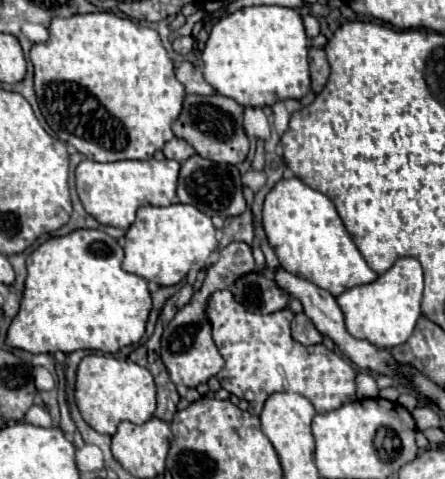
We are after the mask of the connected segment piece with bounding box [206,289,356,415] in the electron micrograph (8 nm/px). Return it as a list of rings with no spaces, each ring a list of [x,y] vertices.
[[[222,289],[210,295],[206,317],[212,325],[214,343],[226,361],[216,377],[228,393],[250,403],[252,415],[260,415],[264,401],[276,391],[304,395],[314,405],[316,413],[330,413],[356,399],[356,371],[352,365],[334,351],[328,351],[324,345],[304,347],[296,343],[290,335],[294,313],[288,307],[270,315],[256,315],[234,301],[228,289]]]

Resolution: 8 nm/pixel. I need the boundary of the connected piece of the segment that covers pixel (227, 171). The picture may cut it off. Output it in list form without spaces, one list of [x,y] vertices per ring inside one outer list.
[[[192,155],[190,159],[186,159],[182,163],[180,177],[178,177],[178,199],[180,199],[180,203],[194,205],[208,217],[218,215],[218,217],[226,219],[226,217],[240,215],[246,209],[238,169],[228,163],[214,163],[214,161],[202,159],[200,155]]]

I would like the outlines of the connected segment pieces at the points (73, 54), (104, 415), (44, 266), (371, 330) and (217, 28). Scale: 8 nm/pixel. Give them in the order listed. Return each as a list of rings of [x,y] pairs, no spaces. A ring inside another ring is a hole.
[[[96,11],[96,13],[86,13],[86,15],[72,15],[72,17],[54,17],[50,27],[50,37],[48,41],[44,43],[36,43],[32,45],[28,57],[34,65],[34,91],[36,91],[36,97],[38,97],[38,105],[40,105],[40,111],[46,119],[46,123],[50,125],[50,129],[56,133],[56,137],[68,145],[74,145],[78,149],[78,153],[86,155],[88,159],[92,161],[100,161],[100,163],[106,163],[106,161],[124,161],[124,159],[150,159],[154,155],[154,151],[162,149],[166,141],[170,141],[174,137],[172,133],[172,121],[176,121],[176,117],[180,115],[180,109],[182,109],[182,101],[184,101],[184,87],[176,81],[176,75],[174,75],[174,63],[172,59],[168,57],[158,33],[150,27],[144,27],[140,25],[138,21],[134,19],[128,19],[128,17],[118,17],[114,13],[108,13],[108,11]]]
[[[88,355],[78,365],[76,377],[76,405],[82,419],[102,435],[114,435],[120,421],[146,423],[156,409],[156,385],[148,369],[116,357]]]
[[[76,229],[64,237],[52,237],[44,241],[26,259],[28,277],[24,285],[24,295],[20,301],[20,311],[12,319],[6,345],[18,347],[30,353],[50,353],[56,351],[72,353],[78,349],[96,349],[104,353],[116,353],[118,349],[138,343],[146,329],[146,319],[152,307],[148,283],[132,273],[122,271],[120,263],[124,251],[116,239],[98,229]]]
[[[402,257],[386,273],[378,275],[376,281],[346,289],[336,297],[336,303],[344,313],[344,325],[352,337],[366,339],[378,349],[390,349],[402,345],[412,335],[412,329],[420,317],[422,289],[424,277],[420,261],[414,257]]]
[[[260,5],[244,7],[226,17],[222,17],[210,31],[210,37],[202,51],[204,77],[214,87],[216,93],[238,101],[242,107],[272,107],[284,99],[302,99],[310,89],[308,73],[308,39],[302,25],[302,17],[296,9]]]

